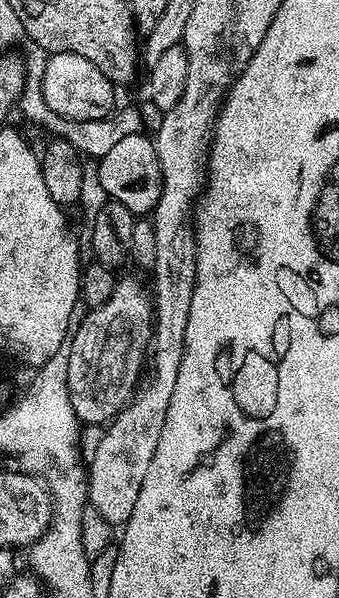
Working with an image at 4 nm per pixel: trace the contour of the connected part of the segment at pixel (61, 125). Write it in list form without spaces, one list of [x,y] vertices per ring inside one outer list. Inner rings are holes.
[[[33,47],[30,50],[25,55],[24,93],[21,96],[21,100],[18,101],[19,111],[23,113],[27,120],[49,131],[50,136],[70,142],[80,155],[89,159],[100,159],[103,155],[107,155],[124,137],[142,132],[144,128],[142,126],[143,119],[140,111],[135,107],[125,107],[123,109],[121,107],[112,114],[112,117],[91,121],[69,120],[55,113],[55,111],[51,111],[42,95],[42,79],[48,56],[42,49]]]

